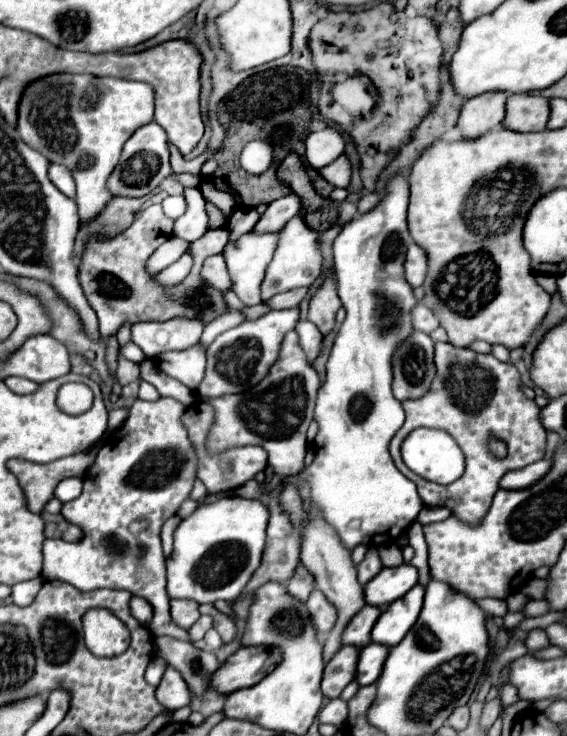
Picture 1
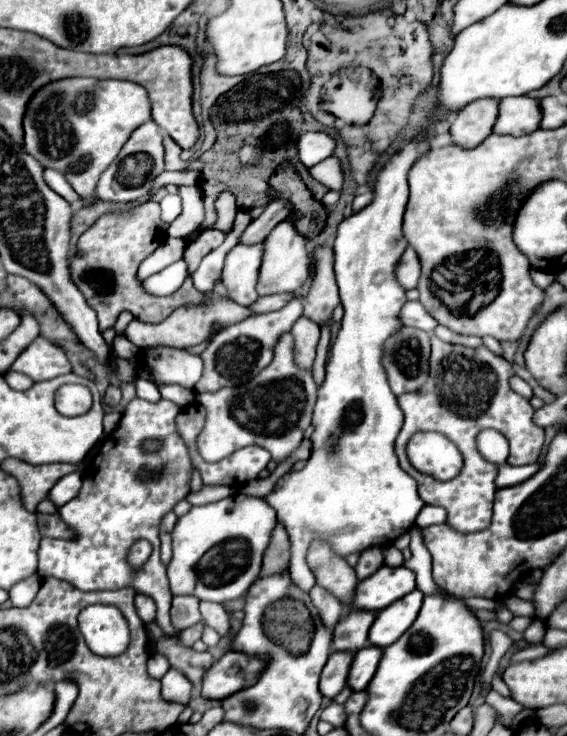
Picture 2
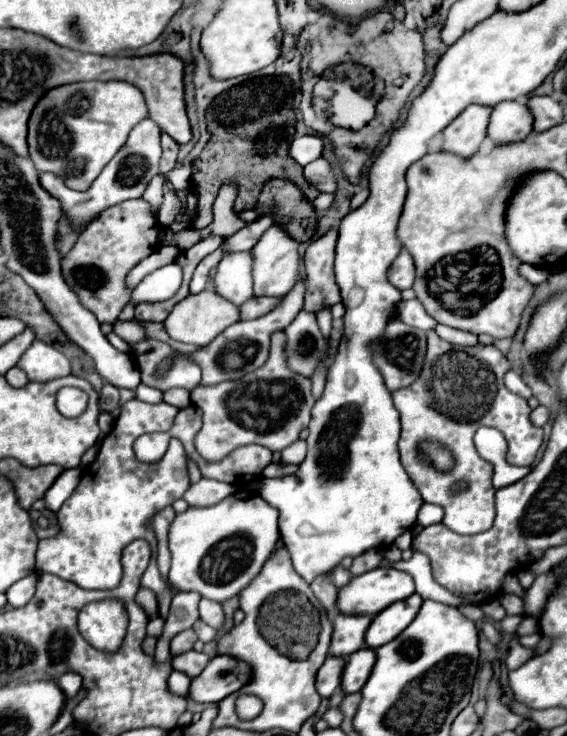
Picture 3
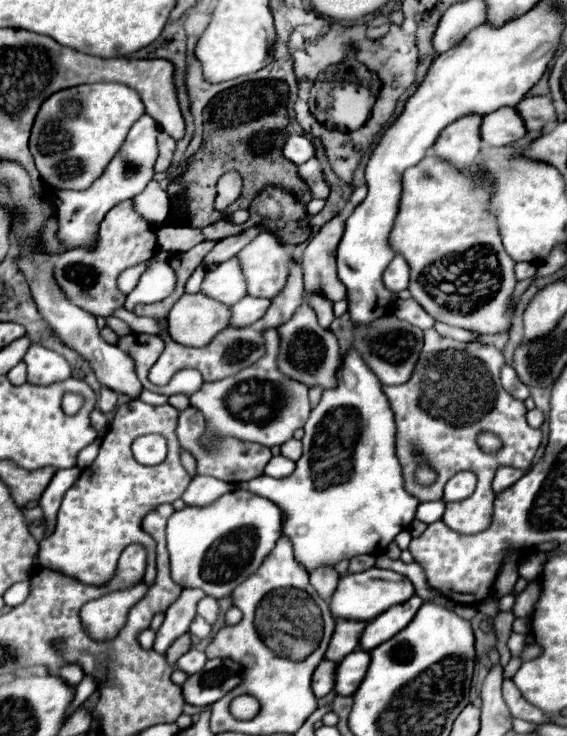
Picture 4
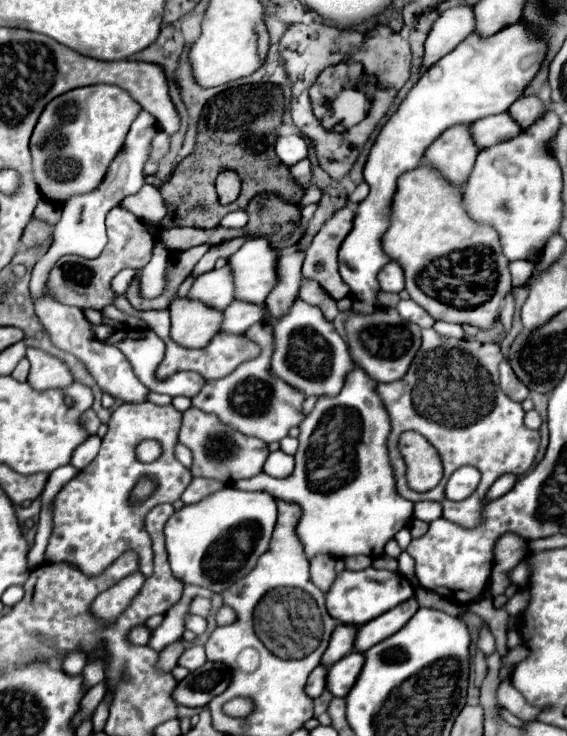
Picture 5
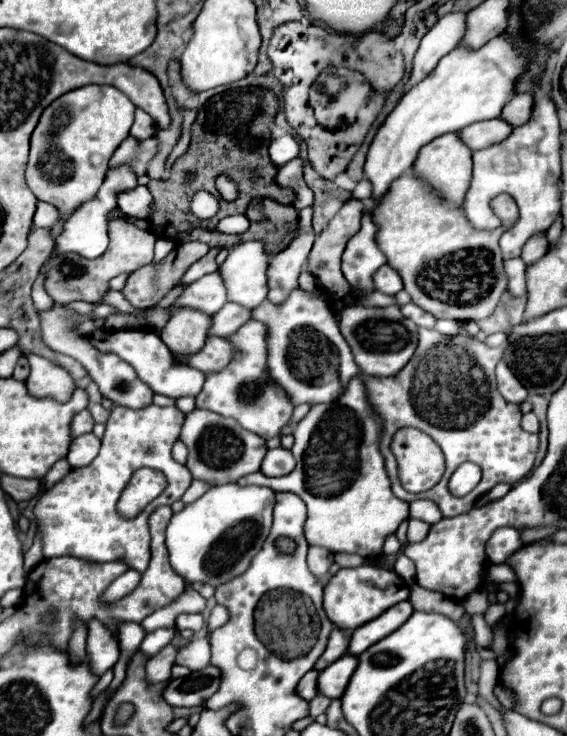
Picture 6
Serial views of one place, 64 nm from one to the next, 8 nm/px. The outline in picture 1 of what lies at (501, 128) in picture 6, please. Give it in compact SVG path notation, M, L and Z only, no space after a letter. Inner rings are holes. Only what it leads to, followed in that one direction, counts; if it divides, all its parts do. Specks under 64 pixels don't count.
M510 94L504 126L516 132L542 132L550 116L548 98L534 94Z

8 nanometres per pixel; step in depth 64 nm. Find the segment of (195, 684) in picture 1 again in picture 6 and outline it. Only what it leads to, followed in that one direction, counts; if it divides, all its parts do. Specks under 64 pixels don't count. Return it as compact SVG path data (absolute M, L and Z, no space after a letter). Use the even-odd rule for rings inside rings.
M202 638L202 640L192 640L188 646L180 648L178 650L178 658L176 662L180 666L186 666L190 670L202 670L210 664L210 646L208 646L208 640Z

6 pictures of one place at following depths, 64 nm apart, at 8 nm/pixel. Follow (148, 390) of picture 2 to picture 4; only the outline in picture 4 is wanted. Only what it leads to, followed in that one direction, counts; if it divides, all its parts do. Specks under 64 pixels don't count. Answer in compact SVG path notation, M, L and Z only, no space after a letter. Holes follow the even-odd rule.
M142 390L138 398L140 398L142 402L146 402L146 404L152 404L152 406L156 406L156 404L166 404L166 402L168 402L166 396L156 394L156 392L148 392L148 390Z

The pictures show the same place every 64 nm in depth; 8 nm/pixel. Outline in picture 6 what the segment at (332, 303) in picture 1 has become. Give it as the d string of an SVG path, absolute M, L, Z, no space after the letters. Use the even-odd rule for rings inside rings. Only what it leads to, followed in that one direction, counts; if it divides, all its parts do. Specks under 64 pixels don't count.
M348 200L340 212L328 222L328 226L316 236L314 240L314 246L310 250L310 256L308 256L308 262L306 262L306 272L310 272L312 276L316 276L322 286L336 298L344 298L348 292L350 292L350 284L344 280L342 272L340 272L340 256L346 248L346 242L348 238L352 236L352 232L360 230L360 218L362 218L362 212L364 212L364 202L360 200Z

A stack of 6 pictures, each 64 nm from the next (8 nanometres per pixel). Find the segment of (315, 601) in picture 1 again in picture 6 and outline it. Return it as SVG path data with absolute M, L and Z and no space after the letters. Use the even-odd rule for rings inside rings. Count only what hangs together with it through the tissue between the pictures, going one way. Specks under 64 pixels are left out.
M310 546L308 550L308 566L310 566L310 572L322 582L322 584L328 584L328 580L332 578L330 574L330 566L334 564L332 560L332 552L324 550L324 548L314 548Z

